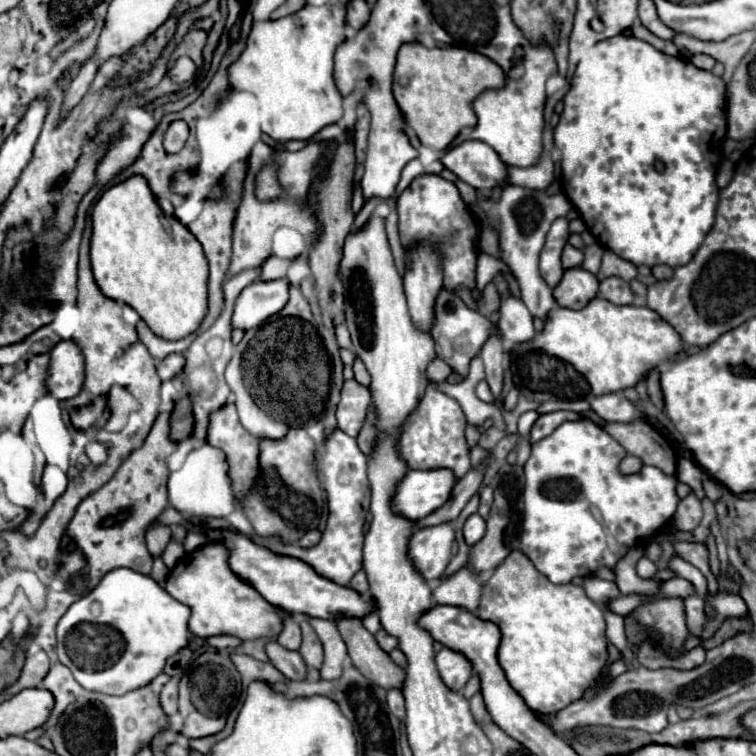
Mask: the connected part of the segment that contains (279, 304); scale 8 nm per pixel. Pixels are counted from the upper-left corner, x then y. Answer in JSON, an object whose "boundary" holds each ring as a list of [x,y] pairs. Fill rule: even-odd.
{"boundary":[[[255,281],[241,291],[235,301],[231,325],[233,329],[249,331],[259,327],[265,319],[279,313],[287,303],[287,283],[277,281]]]}

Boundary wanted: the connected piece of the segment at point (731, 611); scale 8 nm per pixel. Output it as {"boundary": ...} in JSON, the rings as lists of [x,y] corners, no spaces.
{"boundary":[[[717,593],[715,597],[707,597],[707,601],[715,607],[721,617],[745,617],[747,605],[737,593]]]}

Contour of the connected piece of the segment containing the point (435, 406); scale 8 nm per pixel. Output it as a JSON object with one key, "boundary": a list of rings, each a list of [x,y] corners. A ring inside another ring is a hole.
{"boundary":[[[429,383],[419,405],[409,413],[409,417],[399,427],[397,437],[399,457],[407,463],[409,469],[421,469],[421,471],[451,469],[455,481],[459,481],[471,469],[465,427],[467,421],[461,405],[453,397],[445,395],[435,383]]]}

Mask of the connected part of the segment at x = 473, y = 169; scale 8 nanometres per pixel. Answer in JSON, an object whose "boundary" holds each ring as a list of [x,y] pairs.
{"boundary":[[[463,141],[461,145],[443,151],[441,163],[477,191],[491,191],[507,179],[505,163],[483,141]]]}

